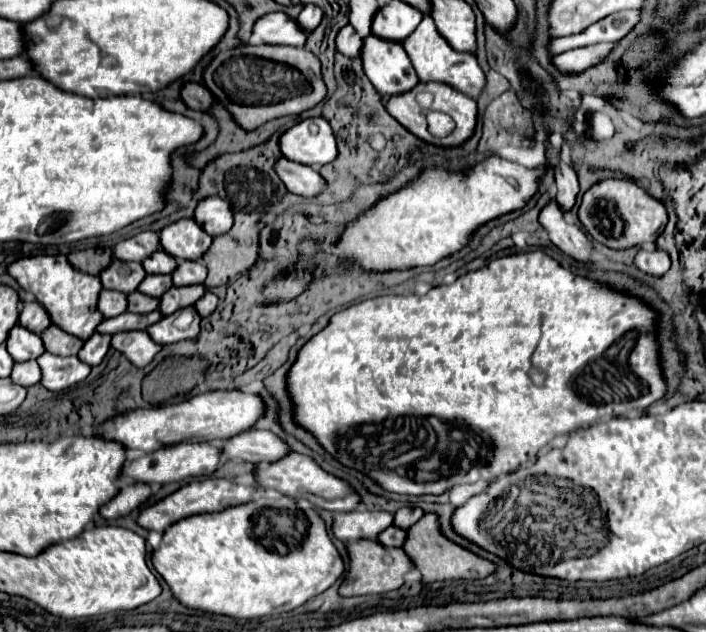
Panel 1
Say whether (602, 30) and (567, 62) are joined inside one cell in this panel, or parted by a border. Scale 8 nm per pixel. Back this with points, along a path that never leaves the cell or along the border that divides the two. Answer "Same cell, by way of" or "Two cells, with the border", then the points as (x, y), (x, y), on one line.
Two cells, with the border (554, 56), (560, 55), (561, 53), (564, 53), (565, 51), (574, 48), (596, 45), (597, 43), (614, 43)

